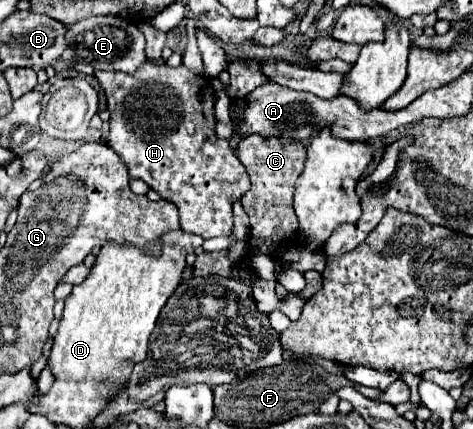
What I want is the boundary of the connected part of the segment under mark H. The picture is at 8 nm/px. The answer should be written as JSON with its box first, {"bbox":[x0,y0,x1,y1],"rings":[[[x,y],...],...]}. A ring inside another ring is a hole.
{"bbox":[95,63,251,239],"rings":[[[147,63],[147,67],[143,67],[135,75],[127,75],[123,71],[95,71],[95,77],[105,89],[107,109],[111,113],[107,145],[111,145],[113,151],[127,165],[129,179],[145,181],[153,191],[161,195],[161,199],[175,203],[179,209],[179,222],[183,231],[201,235],[203,239],[231,235],[233,201],[235,199],[239,201],[249,191],[251,183],[245,167],[239,163],[229,141],[217,139],[215,135],[215,125],[217,125],[215,89],[211,81],[199,77],[197,83],[197,75],[191,73],[185,65],[173,69],[167,65],[159,67],[151,63]],[[141,87],[143,87],[143,101],[125,101]]]}

